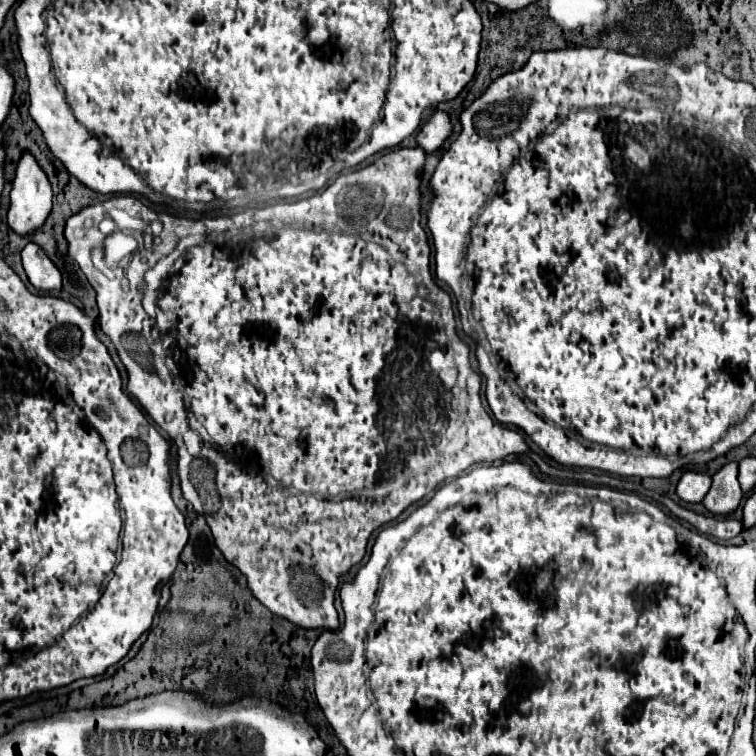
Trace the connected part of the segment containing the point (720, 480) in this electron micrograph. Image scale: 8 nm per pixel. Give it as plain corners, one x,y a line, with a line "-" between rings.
726,463
714,477
712,487
702,499
702,505
714,515
728,515
732,513
742,499
742,489
738,483
738,463

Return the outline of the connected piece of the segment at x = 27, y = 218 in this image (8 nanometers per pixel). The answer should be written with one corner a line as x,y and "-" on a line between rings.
24,153
10,191
8,225
26,235
40,227
52,209
52,185
32,153

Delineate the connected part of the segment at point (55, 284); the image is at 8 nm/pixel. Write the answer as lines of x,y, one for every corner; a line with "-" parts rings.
28,243
22,249
22,265
24,265
24,271
26,271
28,279
30,279
30,283
36,289
60,291
62,275
58,271
58,267
48,259
46,251
40,245

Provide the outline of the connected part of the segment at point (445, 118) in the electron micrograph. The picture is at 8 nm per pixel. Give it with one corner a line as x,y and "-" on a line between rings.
434,111
430,121
424,123
416,135
416,141
426,153
432,153
440,149
448,137
452,137
452,131
452,115
448,111

